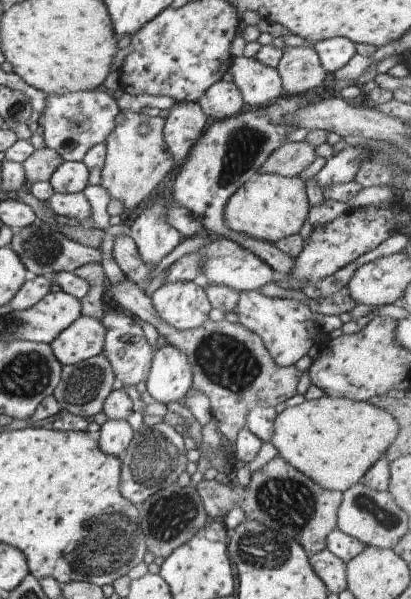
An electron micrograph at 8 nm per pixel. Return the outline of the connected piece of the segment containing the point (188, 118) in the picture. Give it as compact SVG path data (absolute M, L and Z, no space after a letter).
M196 101L174 103L165 115L163 137L176 164L186 158L189 150L201 136L208 115Z

